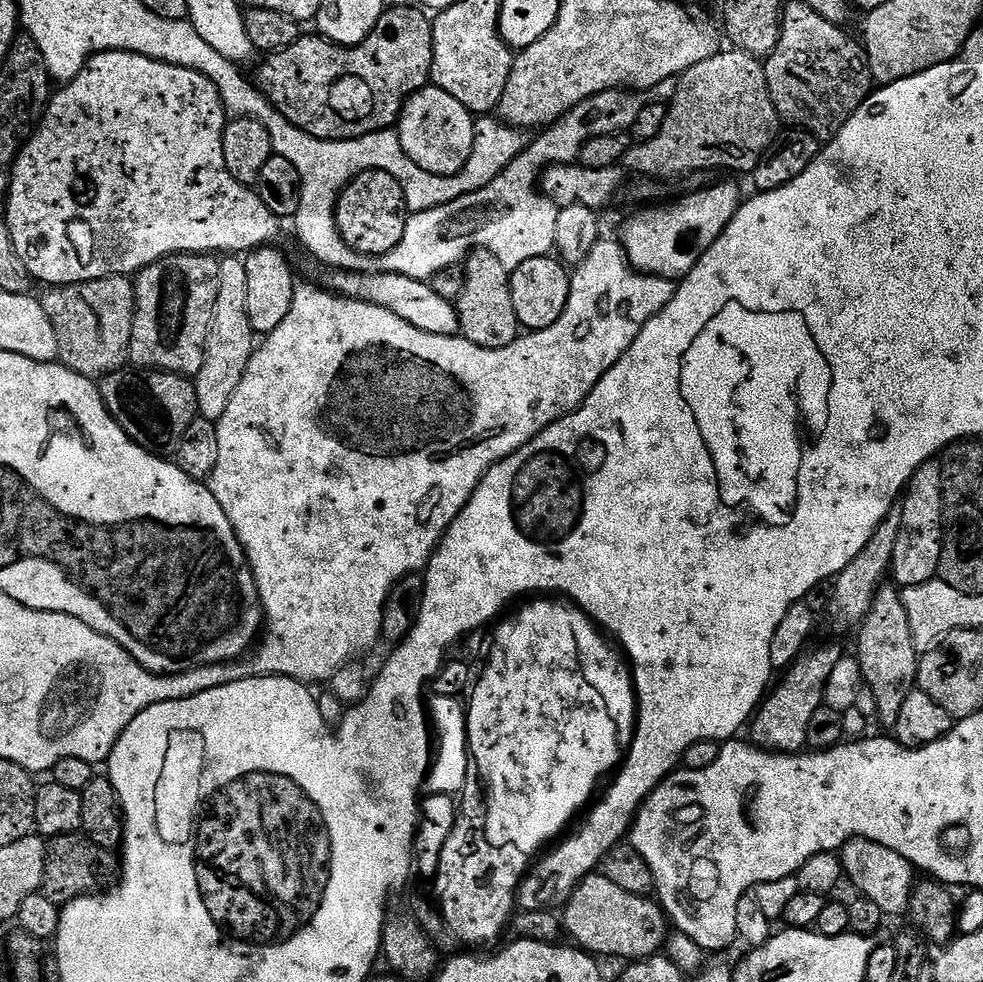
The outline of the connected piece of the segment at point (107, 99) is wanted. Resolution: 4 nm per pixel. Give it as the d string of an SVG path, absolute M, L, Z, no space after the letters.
M100 52L89 58L86 67L73 80L67 81L60 93L48 101L44 119L36 133L23 145L12 165L12 181L8 187L6 221L12 239L12 249L22 258L33 281L43 280L44 285L62 285L78 280L97 280L107 276L127 276L141 272L146 266L158 262L164 256L177 256L179 252L240 252L247 254L255 248L272 246L280 236L281 221L262 202L251 187L240 184L226 170L226 158L222 154L222 138L226 123L222 98L214 82L192 68L164 64L160 60L146 58L133 52Z

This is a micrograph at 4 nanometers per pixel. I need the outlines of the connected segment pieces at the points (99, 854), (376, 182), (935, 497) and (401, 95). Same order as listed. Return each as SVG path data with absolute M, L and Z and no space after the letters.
M83 834L77 836L56 836L47 841L44 866L43 894L50 902L58 905L69 904L83 896L90 896L107 889L117 879L118 860L111 851L98 846Z
M369 170L355 176L341 190L335 209L336 231L359 256L379 258L402 242L409 215L398 178Z
M927 460L912 475L899 507L902 510L902 526L898 530L898 542L894 542L890 576L901 589L906 589L937 579L940 571L946 527L946 501L942 490L942 470L936 460Z
M389 7L383 14L382 18L378 18L378 26L374 26L374 30L362 41L356 48L341 48L338 44L332 44L329 40L325 40L319 34L301 35L298 42L294 42L294 46L290 46L281 52L273 52L267 57L268 60L260 68L260 73L254 76L255 83L261 92L264 93L266 99L282 113L294 126L300 127L306 134L313 135L314 138L326 140L346 140L356 139L359 136L370 136L378 132L391 129L393 125L400 119L400 110L404 106L406 97L412 96L415 92L419 92L421 88L429 83L432 75L432 20L426 18L416 18L414 11L408 8L392 8Z

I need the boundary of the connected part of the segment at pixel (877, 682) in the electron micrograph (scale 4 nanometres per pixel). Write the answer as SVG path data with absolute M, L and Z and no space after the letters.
M885 586L878 590L864 623L859 625L859 632L858 659L864 675L864 684L870 690L870 694L874 694L875 719L881 720L888 730L895 729L898 713L906 702L906 694L910 694L917 687L916 672L920 668L920 656L912 641L910 618L906 618L904 613L904 602L899 587Z

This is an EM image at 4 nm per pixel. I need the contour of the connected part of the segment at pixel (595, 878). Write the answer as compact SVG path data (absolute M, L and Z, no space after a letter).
M603 874L590 875L576 887L562 909L562 928L583 951L597 957L617 956L623 962L657 955L670 935L670 921L655 899L627 893Z

